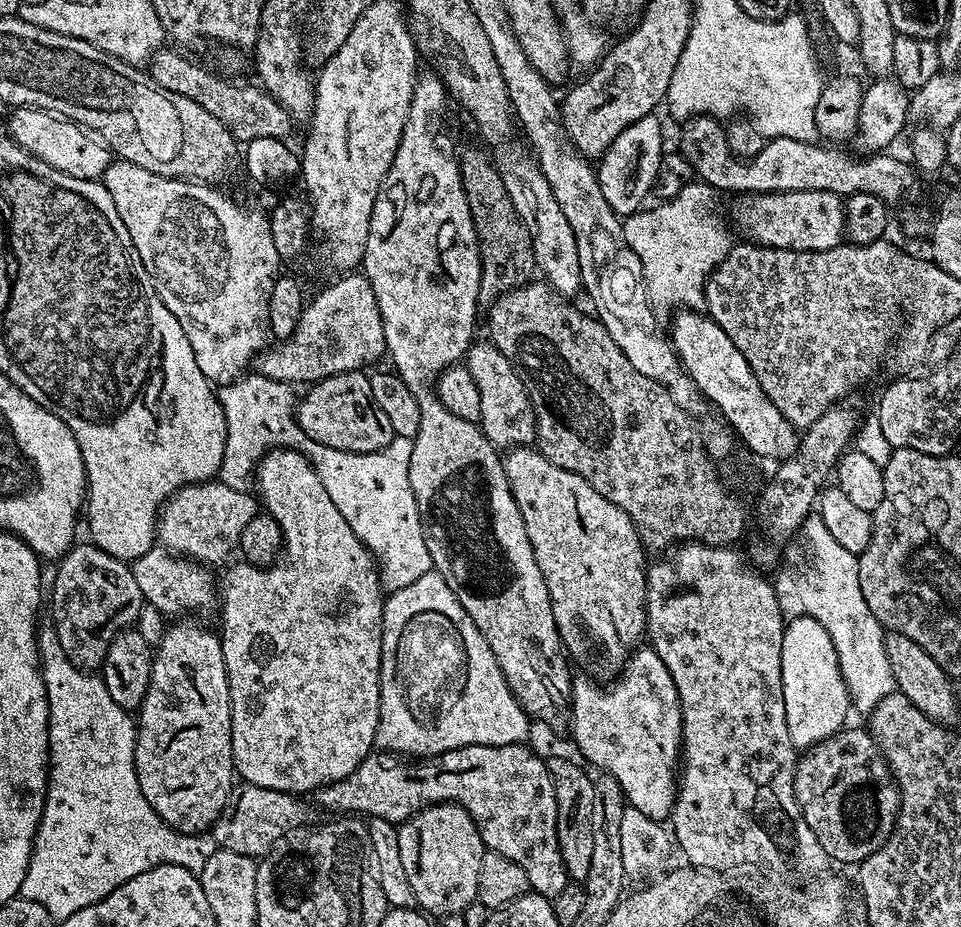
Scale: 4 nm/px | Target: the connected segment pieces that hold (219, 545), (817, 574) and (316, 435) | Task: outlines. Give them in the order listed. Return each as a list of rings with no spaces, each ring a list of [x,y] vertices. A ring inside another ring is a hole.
[[[219,480],[187,484],[161,505],[157,541],[170,552],[203,564],[220,564],[239,549],[241,534],[260,512],[259,499],[248,490],[234,490]]]
[[[817,513],[807,516],[800,527],[800,535],[804,538],[804,544],[808,552],[810,568],[812,574],[786,574],[782,578],[775,579],[773,588],[778,598],[779,610],[783,614],[785,621],[790,621],[794,617],[812,617],[822,624],[822,628],[830,635],[834,642],[835,652],[838,654],[839,668],[842,670],[843,680],[847,684],[849,699],[853,709],[862,713],[862,716],[871,715],[878,702],[882,698],[895,691],[896,683],[890,669],[890,662],[887,661],[884,638],[885,629],[877,622],[874,614],[870,613],[870,608],[862,595],[862,590],[858,579],[859,557],[848,550],[843,550],[842,546],[830,535],[825,522]]]
[[[367,371],[343,372],[328,376],[324,380],[315,381],[305,392],[308,393],[305,396],[301,395],[296,405],[296,421],[311,440],[317,440],[322,446],[347,452],[377,452],[390,446],[396,439],[394,426],[390,426],[390,417],[382,410],[382,406],[378,406],[378,402],[374,402],[374,394],[370,394]]]

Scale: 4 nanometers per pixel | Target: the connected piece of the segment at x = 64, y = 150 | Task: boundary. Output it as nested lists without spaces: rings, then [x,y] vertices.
[[[13,107],[9,112],[12,113],[8,116],[7,135],[22,146],[22,150],[54,166],[54,170],[62,170],[62,174],[83,180],[100,180],[103,177],[110,163],[110,149],[93,133],[54,112],[43,112],[41,108]]]

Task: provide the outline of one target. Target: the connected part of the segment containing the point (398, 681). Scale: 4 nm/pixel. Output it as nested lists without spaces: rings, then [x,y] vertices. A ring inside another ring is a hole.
[[[427,572],[410,582],[410,586],[387,593],[382,622],[377,749],[388,754],[405,752],[408,758],[431,758],[468,744],[523,744],[529,739],[528,724],[530,717],[510,690],[486,638],[478,626],[474,626],[470,614],[466,614],[462,602],[458,602],[454,590],[450,590],[440,572]]]

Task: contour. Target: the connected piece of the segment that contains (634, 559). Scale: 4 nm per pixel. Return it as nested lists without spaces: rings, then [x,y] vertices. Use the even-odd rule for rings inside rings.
[[[535,447],[513,448],[503,461],[514,502],[518,502],[522,522],[526,522],[526,534],[530,534],[530,546],[534,546],[534,558],[538,558],[538,566],[546,578],[561,645],[573,661],[576,659],[585,668],[581,669],[589,677],[611,681],[627,664],[630,653],[641,643],[646,632],[646,545],[640,539],[634,522],[614,506],[614,502],[602,498],[602,494],[598,494],[598,490],[594,490],[594,486],[576,472],[551,464]]]

